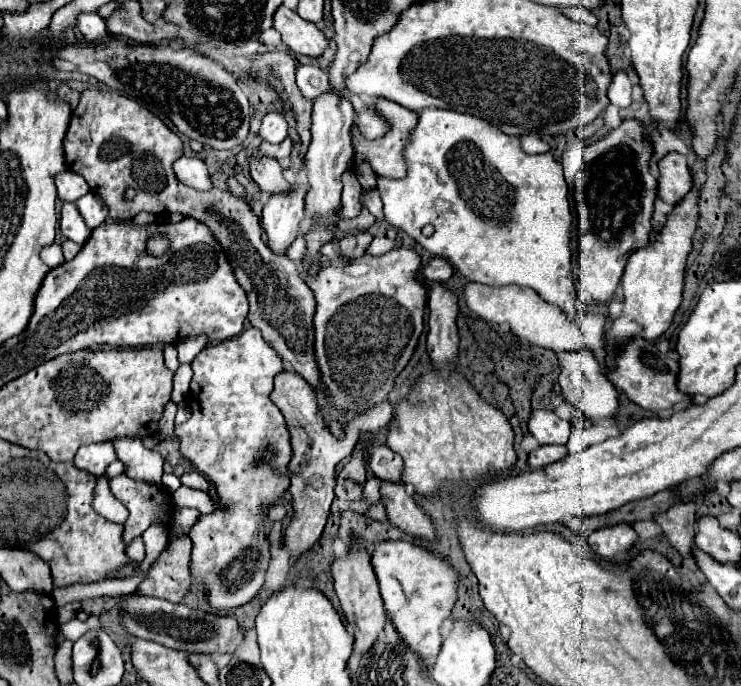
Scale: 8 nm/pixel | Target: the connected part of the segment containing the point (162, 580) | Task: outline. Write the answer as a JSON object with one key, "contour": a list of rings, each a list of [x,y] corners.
{"contour":[[[180,538],[168,544],[160,558],[150,566],[150,576],[140,584],[138,592],[170,602],[180,602],[190,588],[190,552],[192,540]]]}

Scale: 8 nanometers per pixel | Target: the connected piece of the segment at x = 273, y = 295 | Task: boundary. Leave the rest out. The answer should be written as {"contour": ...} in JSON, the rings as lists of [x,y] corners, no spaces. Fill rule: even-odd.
{"contour":[[[90,88],[80,94],[80,102],[72,112],[72,126],[68,128],[66,138],[64,138],[66,166],[72,172],[82,174],[84,180],[88,182],[90,190],[96,192],[108,204],[112,220],[128,222],[140,210],[146,210],[146,212],[154,212],[154,214],[182,212],[184,216],[192,216],[192,218],[208,224],[208,228],[212,228],[214,236],[220,238],[224,252],[232,260],[232,266],[236,268],[236,278],[240,280],[242,288],[248,290],[252,326],[262,330],[264,340],[276,350],[276,354],[286,362],[286,366],[296,370],[308,384],[312,384],[324,392],[324,388],[320,388],[320,376],[316,376],[316,362],[312,360],[312,342],[314,342],[312,312],[316,308],[316,302],[314,302],[312,290],[306,286],[306,282],[300,276],[300,268],[286,256],[274,254],[262,242],[262,238],[260,238],[262,228],[260,228],[258,216],[252,212],[252,208],[244,200],[232,196],[226,190],[212,188],[212,190],[200,192],[200,190],[180,184],[172,172],[172,162],[178,160],[180,156],[182,156],[182,140],[160,118],[156,118],[150,110],[146,110],[138,102],[134,102],[118,92],[110,92],[110,90],[98,92],[98,88]],[[128,186],[132,186],[136,190],[136,198],[132,202],[124,202],[124,198],[122,198],[122,194]]]}

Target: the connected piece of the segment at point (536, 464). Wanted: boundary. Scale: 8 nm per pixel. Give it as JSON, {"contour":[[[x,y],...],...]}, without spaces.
{"contour":[[[540,446],[538,450],[528,454],[528,464],[530,468],[544,468],[552,462],[558,462],[560,458],[564,458],[568,454],[566,446]]]}

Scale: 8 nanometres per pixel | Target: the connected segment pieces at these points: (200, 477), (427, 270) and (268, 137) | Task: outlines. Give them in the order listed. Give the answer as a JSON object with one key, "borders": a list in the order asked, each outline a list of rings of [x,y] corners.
{"borders":[[[[194,471],[193,473],[185,473],[180,477],[181,484],[192,488],[200,489],[205,492],[209,490],[209,480],[201,473]]],[[[434,257],[427,266],[421,269],[425,279],[446,282],[453,275],[453,266],[445,259]]],[[[268,112],[268,114],[262,118],[260,136],[262,136],[262,140],[266,140],[266,142],[280,144],[280,142],[288,136],[288,124],[286,124],[286,120],[282,118],[282,114],[278,114],[278,112]]]]}

